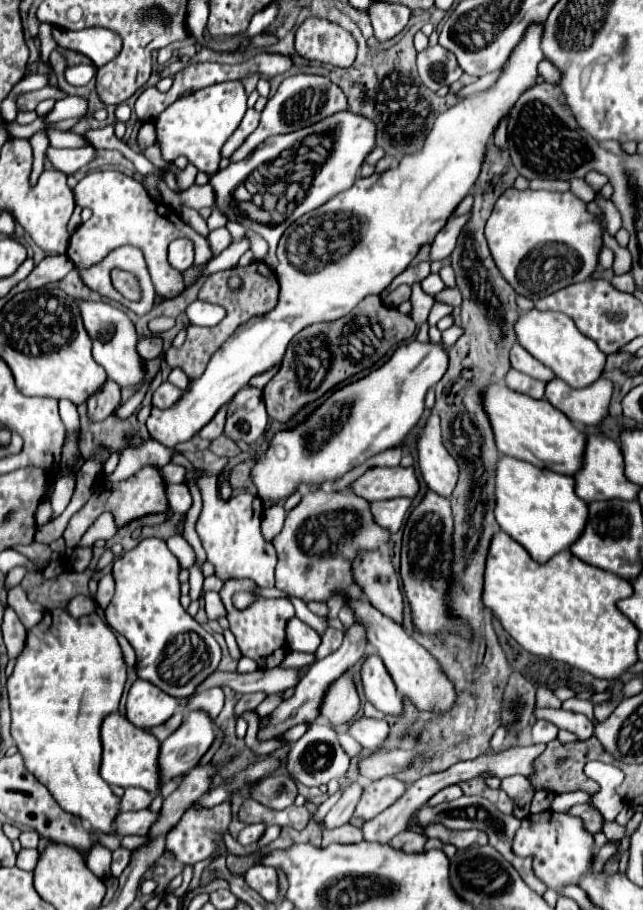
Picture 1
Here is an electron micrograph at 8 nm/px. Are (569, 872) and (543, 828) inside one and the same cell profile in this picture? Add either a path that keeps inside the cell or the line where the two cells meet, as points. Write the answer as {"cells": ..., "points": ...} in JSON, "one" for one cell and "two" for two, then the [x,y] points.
{"cells":"one","points":[[560,859]]}

